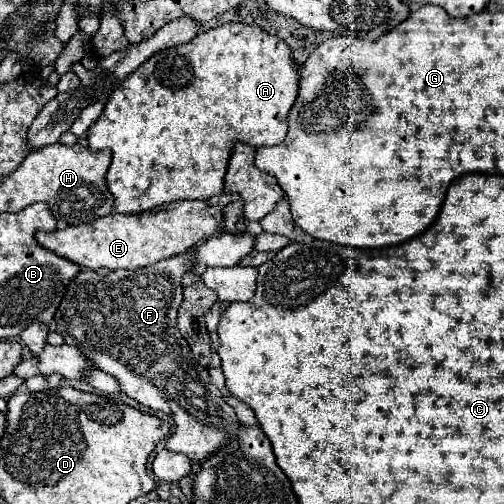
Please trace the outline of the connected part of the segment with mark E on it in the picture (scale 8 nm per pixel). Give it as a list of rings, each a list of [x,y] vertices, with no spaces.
[[[172,201],[138,215],[120,215],[110,213],[92,223],[68,225],[52,233],[38,231],[36,241],[48,251],[70,259],[78,267],[86,269],[138,269],[150,263],[156,263],[166,257],[180,255],[194,245],[210,239],[222,231],[224,213],[220,205],[206,205],[204,201]]]

